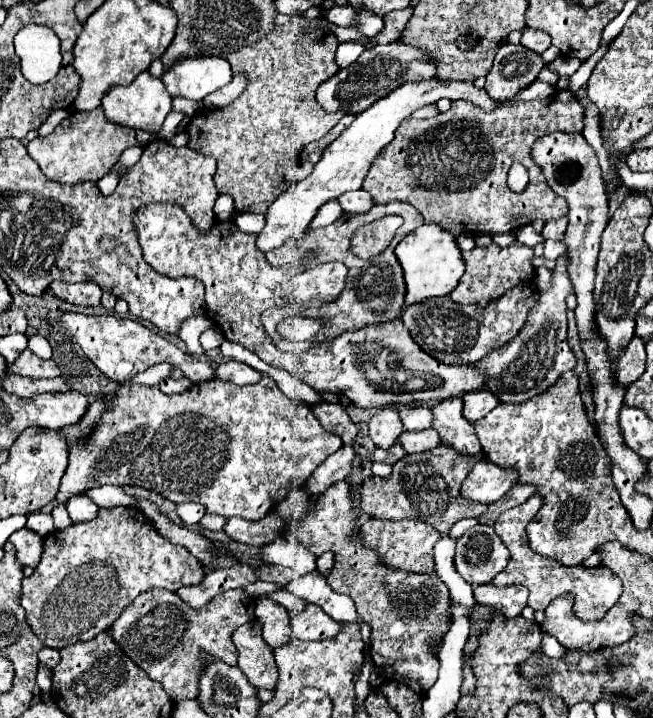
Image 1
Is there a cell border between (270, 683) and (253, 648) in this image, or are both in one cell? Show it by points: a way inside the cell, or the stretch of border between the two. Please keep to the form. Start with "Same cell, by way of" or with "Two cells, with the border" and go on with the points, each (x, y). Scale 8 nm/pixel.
Same cell, by way of (258, 682)

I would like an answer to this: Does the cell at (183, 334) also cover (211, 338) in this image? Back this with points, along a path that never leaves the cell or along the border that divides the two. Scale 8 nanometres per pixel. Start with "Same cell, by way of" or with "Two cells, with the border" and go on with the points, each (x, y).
Two cells, with the border (205, 352), (204, 349), (202, 349), (202, 345), (200, 345), (200, 335), (202, 335), (202, 333), (204, 333), (206, 329), (216, 327)

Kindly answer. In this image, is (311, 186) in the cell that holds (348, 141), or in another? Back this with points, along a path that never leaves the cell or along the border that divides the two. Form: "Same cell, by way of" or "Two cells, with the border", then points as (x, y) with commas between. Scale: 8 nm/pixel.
Same cell, by way of (333, 166)

